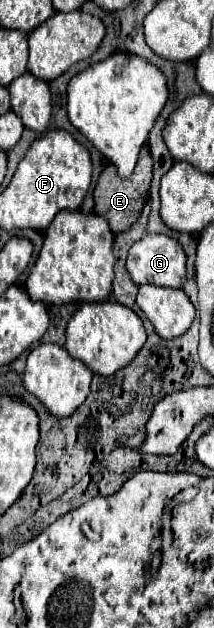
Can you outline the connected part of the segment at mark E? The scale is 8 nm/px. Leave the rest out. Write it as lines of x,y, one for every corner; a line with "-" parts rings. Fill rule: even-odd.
146,146
140,150
138,164
136,164
136,168
134,168
130,178
120,178
116,174
116,166
108,164
102,170
102,174
98,178
98,184
94,188
94,214
104,216
114,234
128,230
138,220
138,216
140,216
140,212
142,212
142,208
144,208
146,200
148,200
150,180
152,180
152,156
150,156

